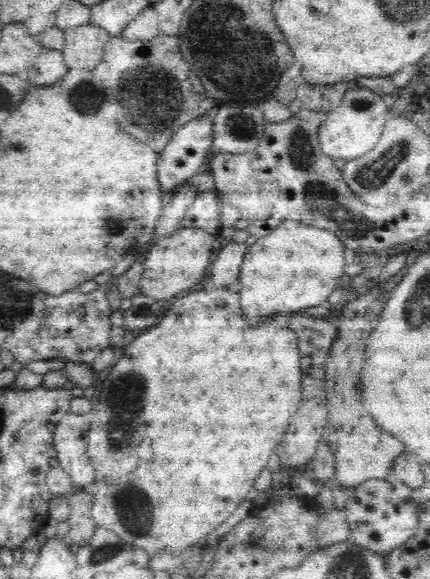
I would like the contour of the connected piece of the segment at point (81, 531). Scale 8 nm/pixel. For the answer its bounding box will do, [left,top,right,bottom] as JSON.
[67,490,98,547]

